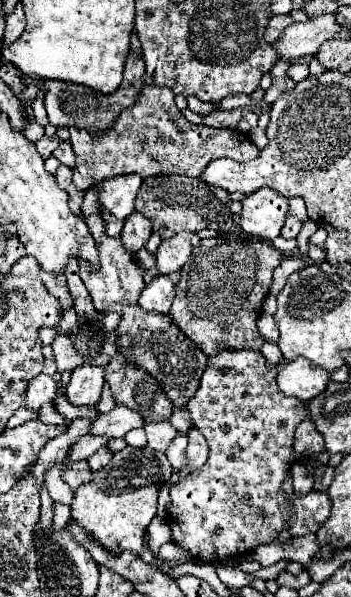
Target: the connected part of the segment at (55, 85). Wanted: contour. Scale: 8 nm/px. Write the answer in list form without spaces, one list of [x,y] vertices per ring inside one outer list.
[[[130,54],[128,60],[126,60],[126,76],[124,76],[124,82],[120,84],[120,88],[114,92],[114,94],[100,94],[100,92],[94,92],[82,84],[72,84],[72,82],[62,82],[62,80],[36,80],[36,86],[44,88],[46,90],[46,114],[48,114],[48,120],[50,124],[54,124],[56,128],[84,128],[88,132],[92,132],[94,136],[98,132],[106,132],[114,120],[118,118],[118,114],[126,108],[130,108],[142,88],[144,88],[144,60]]]

